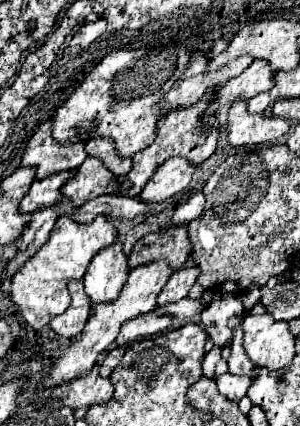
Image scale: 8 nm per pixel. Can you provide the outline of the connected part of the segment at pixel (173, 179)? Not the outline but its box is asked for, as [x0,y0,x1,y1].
[140,158,194,202]

